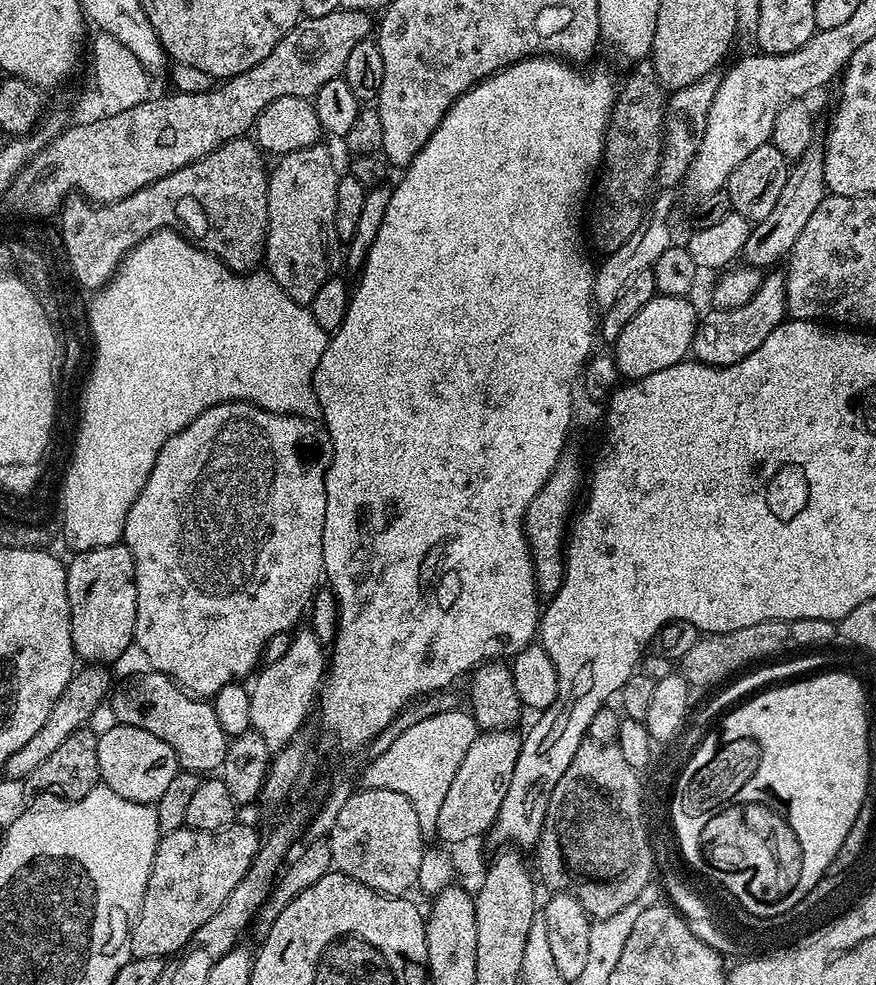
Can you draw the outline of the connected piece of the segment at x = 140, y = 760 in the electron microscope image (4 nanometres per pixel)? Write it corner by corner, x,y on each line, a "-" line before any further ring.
119,722
113,725
104,733
101,731
96,738
98,770
103,787
114,790
114,794
135,804
155,805
176,777
178,765
174,750
170,750
162,738
154,738
154,734
146,730
138,730
138,726
126,726

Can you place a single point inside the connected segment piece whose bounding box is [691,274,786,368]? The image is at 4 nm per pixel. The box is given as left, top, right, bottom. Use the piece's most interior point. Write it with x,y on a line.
728,334

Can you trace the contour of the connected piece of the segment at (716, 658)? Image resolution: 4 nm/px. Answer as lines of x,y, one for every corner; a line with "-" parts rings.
763,620
755,626
746,626
743,630
708,634
701,637
689,653
683,655
676,670
691,687
710,686
728,675
735,675
744,667
770,658
766,656
778,651
785,642
787,644
789,638
789,625
780,620

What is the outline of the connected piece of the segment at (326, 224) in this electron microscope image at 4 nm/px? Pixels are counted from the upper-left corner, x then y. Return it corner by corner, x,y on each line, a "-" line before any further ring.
323,143
315,144
302,150
294,150
290,154
279,157
275,161
268,177
268,233
264,239
263,263
268,264
267,275
294,302
311,305
314,294
322,290
327,280
333,279
342,268
342,237
336,225
336,195
340,176
336,172
336,164
330,153
324,149

